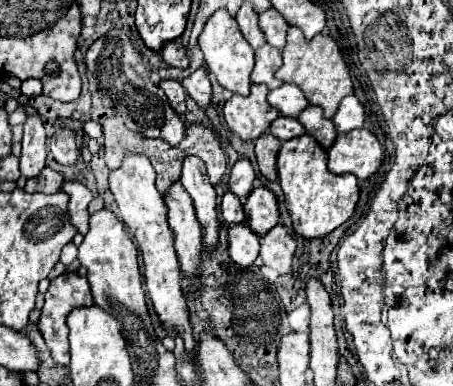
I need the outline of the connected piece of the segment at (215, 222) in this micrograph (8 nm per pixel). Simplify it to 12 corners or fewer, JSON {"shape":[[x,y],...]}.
{"shape":[[184,159],[180,183],[204,227],[204,247],[218,247],[216,191],[204,161]]}

